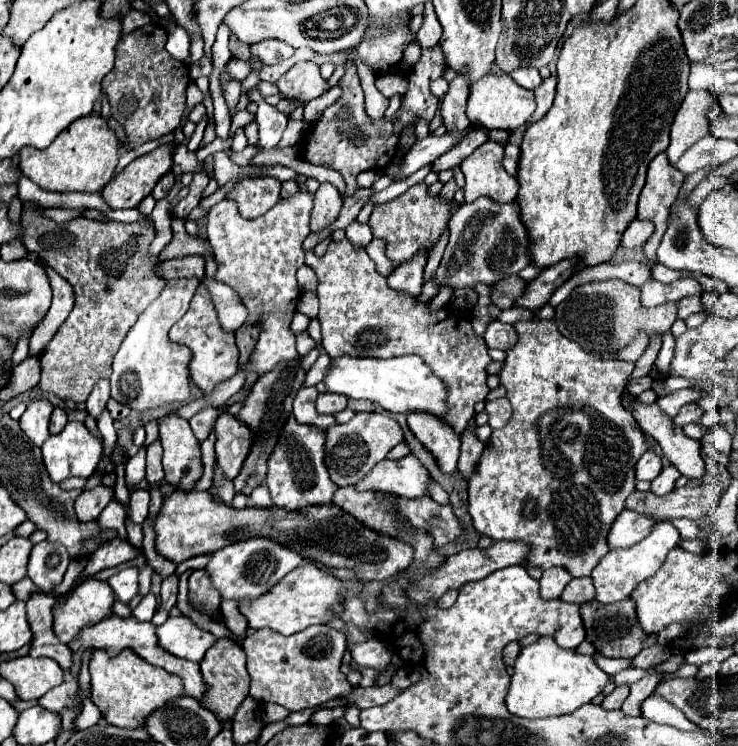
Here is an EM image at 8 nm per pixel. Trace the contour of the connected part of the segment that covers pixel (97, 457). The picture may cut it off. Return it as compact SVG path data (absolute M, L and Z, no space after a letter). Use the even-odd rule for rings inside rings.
M68 422L66 428L56 434L50 436L46 440L46 444L42 444L42 456L44 456L44 464L46 470L52 478L52 482L60 482L66 480L70 476L80 476L80 478L88 478L90 474L94 474L98 462L102 460L102 452L104 452L104 444L100 436L94 436L84 422Z

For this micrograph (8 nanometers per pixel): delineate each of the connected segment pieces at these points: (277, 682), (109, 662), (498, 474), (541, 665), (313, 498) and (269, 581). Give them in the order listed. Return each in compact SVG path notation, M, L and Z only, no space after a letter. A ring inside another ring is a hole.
M310 626L292 636L282 636L274 630L256 630L248 638L244 638L242 648L248 658L248 672L252 678L250 696L258 702L276 702L288 710L300 708L316 708L328 700L344 700L346 704L354 704L360 710L386 704L400 690L386 686L354 688L348 684L346 676L340 672L340 662L346 652L346 636L344 632L330 626Z
M94 652L90 660L92 676L92 702L100 708L108 724L120 728L140 728L144 718L160 708L164 702L176 700L182 696L182 680L174 674L168 674L164 668L146 664L134 652L120 652L118 656L106 656L106 652Z
M526 320L526 322L518 322L514 324L520 340L518 344L508 350L506 354L506 362L504 368L500 372L500 382L502 386L506 386L508 394L506 398L512 404L512 418L510 422L500 428L500 430L492 430L490 440L484 444L482 456L474 468L474 472L468 478L468 504L470 504L470 514L474 518L474 526L480 534L490 536L494 542L498 540L522 540L526 544L532 546L526 564L524 566L540 566L542 570L550 568L550 566L564 566L574 578L578 576L590 576L590 572L594 570L594 566L598 564L598 560L602 560L602 556L606 556L608 546L606 546L606 536L610 530L610 524L614 522L614 518L624 510L624 500L630 496L630 492L636 486L634 480L634 464L638 462L638 458L648 450L642 430L638 428L636 420L630 416L630 412L622 406L622 390L634 370L634 362L622 362L622 360L600 360L590 356L586 350L582 350L578 344L574 344L572 340L568 340L566 336L562 336L554 324L554 320Z
M540 636L536 642L520 650L520 656L514 664L506 706L512 714L522 718L570 714L600 694L608 680L608 674L596 666L592 656L578 654L576 648L558 646L554 636Z
M294 416L288 418L288 422L280 430L278 444L274 446L274 452L268 460L268 474L266 474L266 488L270 490L270 500L276 506L282 506L286 510L300 510L310 504L328 504L332 502L332 494L336 490L336 484L330 480L328 468L326 468L326 432L322 428L310 428L310 424L298 424Z
M256 538L220 548L210 556L210 564L204 570L208 572L210 582L220 592L222 600L236 600L240 604L244 600L256 600L258 596L270 592L270 588L274 588L288 572L300 566L300 560L302 558L294 550L266 538Z

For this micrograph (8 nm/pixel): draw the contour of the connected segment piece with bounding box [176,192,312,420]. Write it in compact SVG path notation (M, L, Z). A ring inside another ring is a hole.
M296 192L288 200L280 200L272 210L262 214L260 218L246 220L238 212L238 206L232 200L222 200L208 212L208 242L214 248L216 256L216 280L228 284L242 300L248 310L246 326L260 326L260 338L250 354L248 362L228 380L214 386L210 396L202 396L186 402L176 412L178 416L190 420L200 408L222 406L228 398L232 398L246 382L248 368L262 376L274 366L296 360L296 336L290 330L292 316L296 312L300 300L300 288L296 280L296 270L304 264L304 248L302 242L310 234L310 212L312 212L312 194Z

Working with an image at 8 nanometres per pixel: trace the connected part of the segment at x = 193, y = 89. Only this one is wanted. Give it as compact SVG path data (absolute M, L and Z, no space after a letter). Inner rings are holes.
M191 81L186 91L186 110L182 115L180 125L184 125L188 121L191 110L194 108L195 105L202 103L203 98L204 95L199 90L196 83L194 81Z

